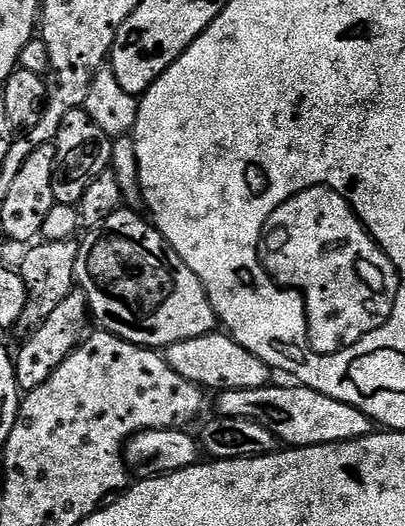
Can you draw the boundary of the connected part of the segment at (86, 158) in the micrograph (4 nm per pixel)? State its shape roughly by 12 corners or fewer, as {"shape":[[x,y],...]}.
{"shape":[[85,108],[52,143],[54,200],[77,206],[110,169],[114,141]]}

